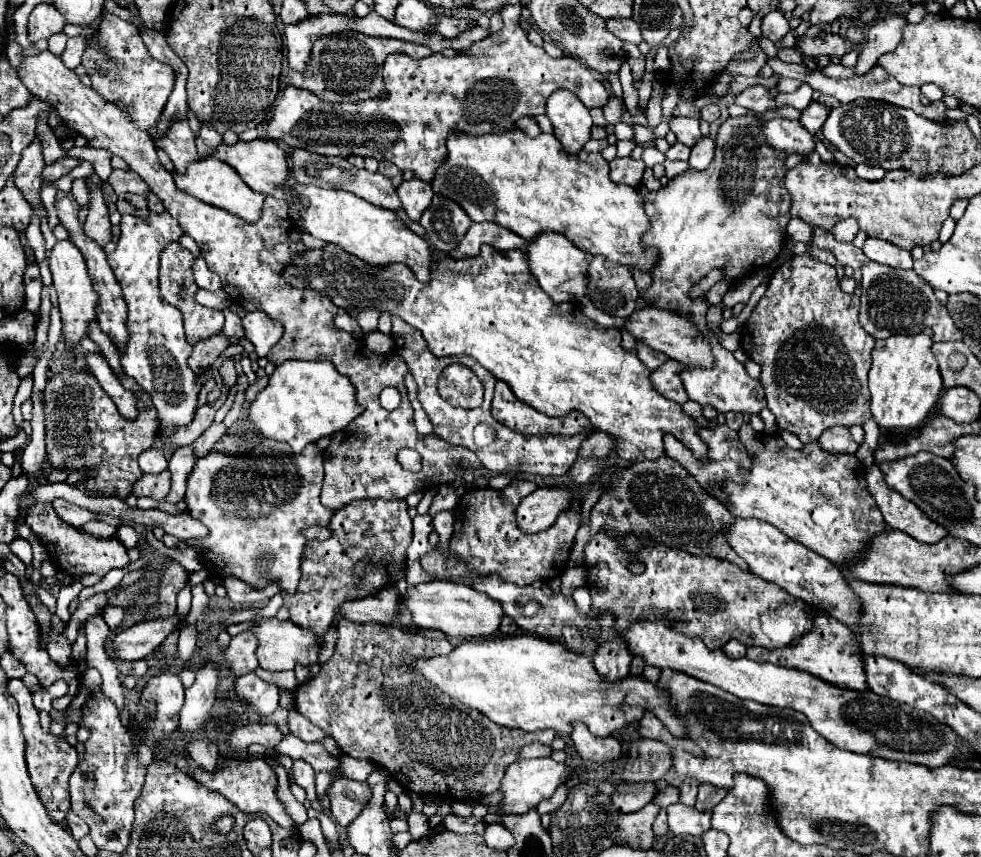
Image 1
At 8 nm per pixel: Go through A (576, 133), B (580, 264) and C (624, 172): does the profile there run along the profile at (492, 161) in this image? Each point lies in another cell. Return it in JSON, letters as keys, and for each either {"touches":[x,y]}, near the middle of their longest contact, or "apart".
{"A":{"touches":[563,148]},"B":{"touches":[566,238]},"C":{"touches":[619,182]}}

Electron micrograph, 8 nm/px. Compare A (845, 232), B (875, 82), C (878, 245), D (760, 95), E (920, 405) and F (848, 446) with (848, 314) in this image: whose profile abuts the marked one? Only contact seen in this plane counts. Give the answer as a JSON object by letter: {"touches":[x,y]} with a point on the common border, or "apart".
{"A":"apart","B":"apart","C":"apart","D":"apart","E":{"touches":[867,379]},"F":{"touches":[829,428]}}

